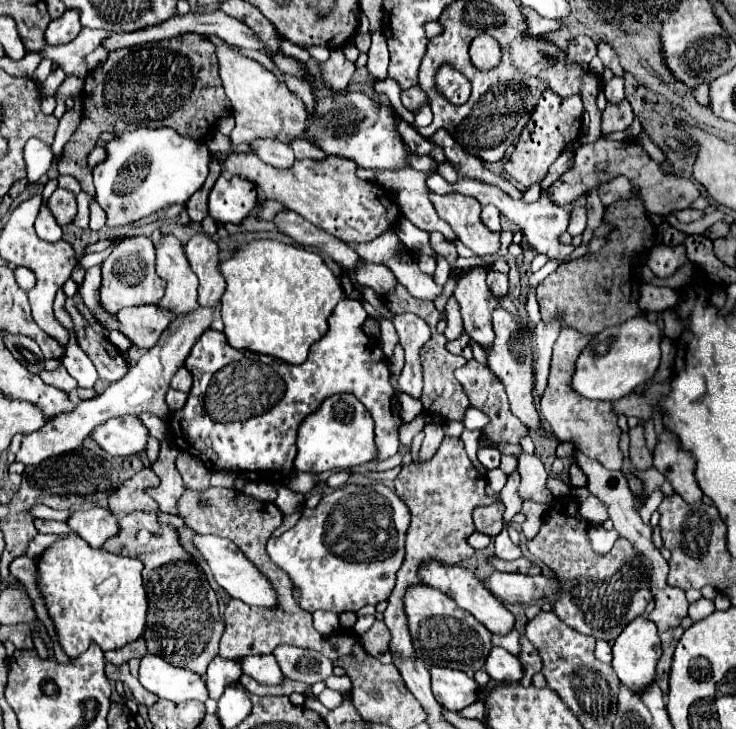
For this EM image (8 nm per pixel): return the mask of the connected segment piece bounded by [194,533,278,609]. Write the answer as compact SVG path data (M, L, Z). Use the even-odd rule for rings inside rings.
M194 535L194 545L200 549L200 553L204 555L204 559L210 563L212 567L212 573L214 573L214 579L218 581L218 585L222 589L226 589L234 599L240 599L248 605L254 605L254 607L278 607L278 595L276 595L276 589L272 587L270 579L264 577L258 567L248 561L244 557L244 553L230 541L230 539L222 539L222 537L216 537L216 535Z

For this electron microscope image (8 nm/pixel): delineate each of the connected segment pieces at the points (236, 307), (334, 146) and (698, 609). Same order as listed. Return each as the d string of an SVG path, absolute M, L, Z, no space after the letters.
M258 239L248 245L240 245L238 251L222 261L220 271L226 279L226 291L222 295L222 321L224 335L234 349L246 349L262 355L270 355L282 359L292 365L300 365L308 357L308 349L316 343L328 329L326 319L344 297L344 289L340 279L326 267L318 253L306 251L296 245L286 245L280 241Z
M346 91L322 97L316 101L314 111L310 113L308 135L316 141L316 147L326 155L336 155L352 159L358 167L386 171L386 169L404 169L408 163L408 149L396 129L396 109L392 105L382 105L360 91Z
M698 599L696 603L690 603L690 609L688 609L688 617L692 621L700 621L700 619L706 619L708 615L712 615L716 609L714 609L714 603L710 599Z

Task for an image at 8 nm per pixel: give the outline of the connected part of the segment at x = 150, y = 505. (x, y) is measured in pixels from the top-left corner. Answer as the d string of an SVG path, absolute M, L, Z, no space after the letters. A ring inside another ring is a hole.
M144 467L132 479L124 481L124 485L112 493L110 497L110 511L120 519L132 511L156 511L158 503L144 489L153 488L160 484L160 479L150 469ZM149 480L149 483L148 483Z

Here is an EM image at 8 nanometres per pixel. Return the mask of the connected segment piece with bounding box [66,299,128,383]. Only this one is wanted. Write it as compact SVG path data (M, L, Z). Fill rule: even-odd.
M68 299L66 301L66 311L72 315L74 319L74 337L78 339L80 347L86 351L86 355L92 359L98 375L102 379L108 379L108 381L118 381L126 375L126 369L128 369L128 363L122 355L122 351L118 351L116 345L112 345L108 341L108 337L104 337L102 333L98 333L82 315L80 311L76 309L76 303L74 299Z

